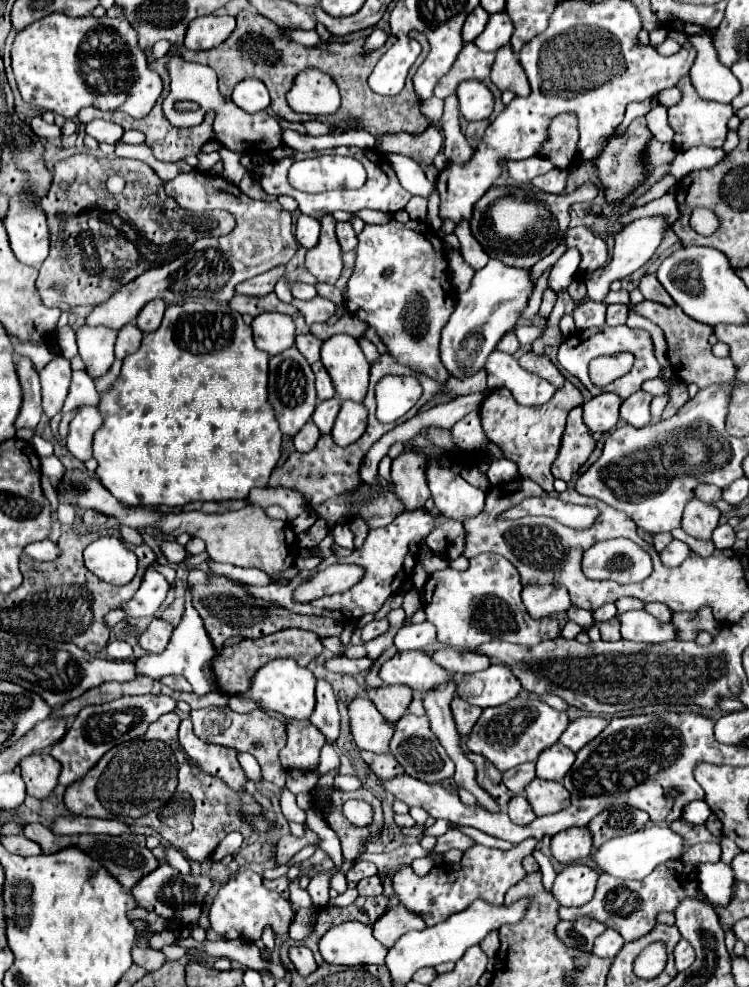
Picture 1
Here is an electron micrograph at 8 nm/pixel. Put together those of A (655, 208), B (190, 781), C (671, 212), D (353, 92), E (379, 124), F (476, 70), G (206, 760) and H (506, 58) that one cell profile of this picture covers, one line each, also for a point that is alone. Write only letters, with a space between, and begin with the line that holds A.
A C
B
D E
F
G
H

